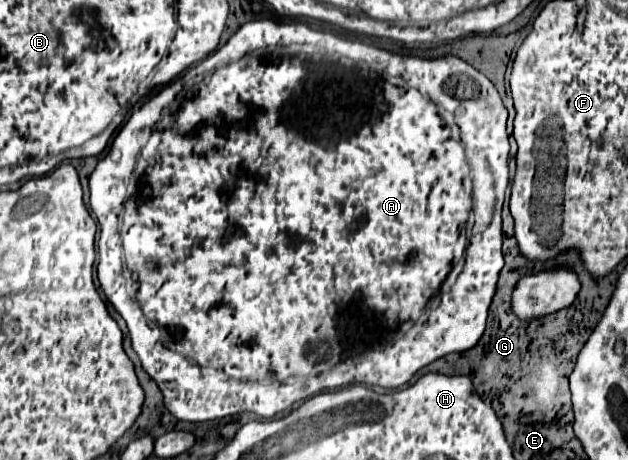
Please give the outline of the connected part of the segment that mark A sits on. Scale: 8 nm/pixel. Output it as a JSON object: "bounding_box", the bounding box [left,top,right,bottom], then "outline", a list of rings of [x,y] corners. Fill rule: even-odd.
{"bounding_box":[89,19,510,422],"outline":[[[271,19],[249,21],[227,40],[225,46],[217,48],[207,60],[201,60],[187,72],[211,74],[185,96],[179,96],[179,92],[189,80],[189,74],[171,82],[163,92],[147,100],[119,130],[107,156],[99,160],[89,178],[91,210],[101,226],[97,278],[107,300],[127,322],[133,350],[145,372],[157,382],[165,408],[177,420],[205,422],[241,412],[273,418],[289,412],[313,394],[349,384],[393,390],[407,384],[417,370],[433,360],[451,352],[465,352],[477,344],[485,330],[487,308],[504,266],[501,213],[510,183],[507,108],[487,76],[451,54],[441,58],[393,54],[362,42],[332,24],[313,19],[290,23]],[[423,92],[433,92],[437,104]],[[469,219],[473,219],[474,226],[467,246],[465,226]],[[452,271],[454,284],[449,288],[447,277]],[[443,289],[449,289],[449,292],[441,294],[439,306],[431,308],[427,320],[421,322],[419,318],[423,316],[427,302]],[[319,374],[323,374],[323,380],[313,380],[313,376]]]}

